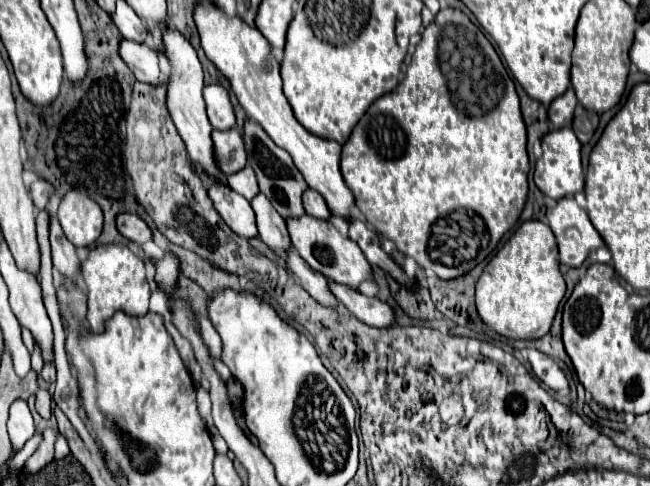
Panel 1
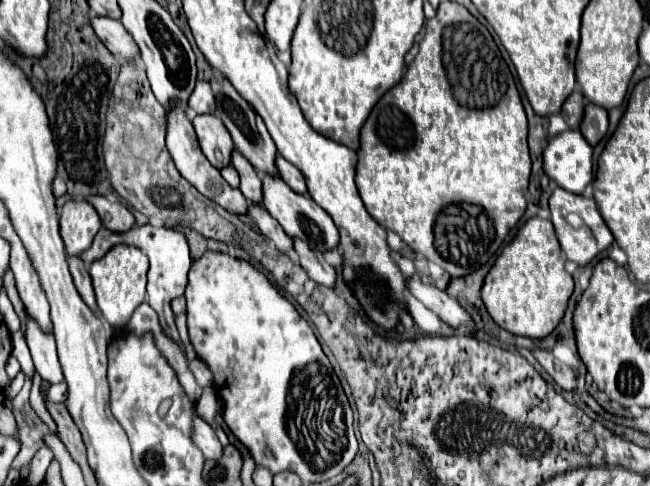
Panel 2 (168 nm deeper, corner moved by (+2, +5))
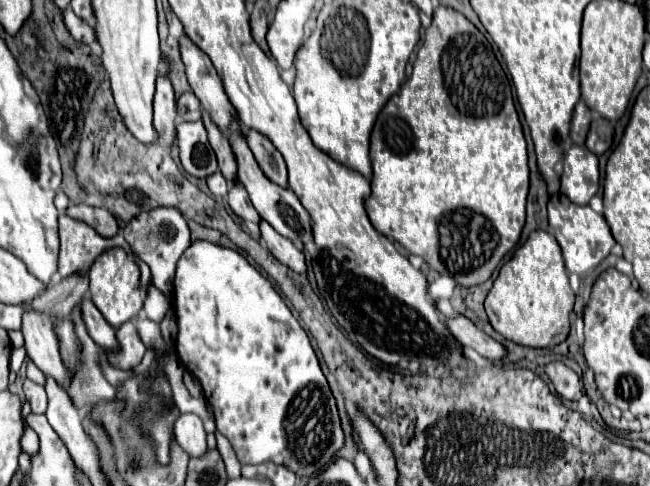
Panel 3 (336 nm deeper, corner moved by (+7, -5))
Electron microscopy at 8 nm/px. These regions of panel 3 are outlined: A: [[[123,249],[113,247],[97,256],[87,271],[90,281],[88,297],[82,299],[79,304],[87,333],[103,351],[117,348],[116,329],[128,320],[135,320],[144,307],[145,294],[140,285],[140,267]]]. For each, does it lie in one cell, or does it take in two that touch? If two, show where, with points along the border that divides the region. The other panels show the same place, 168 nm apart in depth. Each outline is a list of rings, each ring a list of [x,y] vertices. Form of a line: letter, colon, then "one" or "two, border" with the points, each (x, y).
A: two, border (88, 296), (102, 317), (115, 329)

